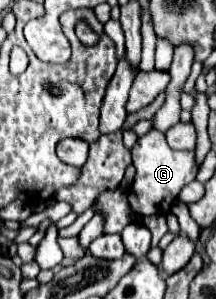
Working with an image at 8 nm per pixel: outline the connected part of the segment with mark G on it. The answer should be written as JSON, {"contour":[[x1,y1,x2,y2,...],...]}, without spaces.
{"contour":[[149,130,145,136,141,136,135,146,131,148,133,166,135,166,135,180,129,192,129,204,135,214,147,216,147,214,167,214,177,200,179,190,193,182,197,176,197,164,195,164,195,152,193,150,173,150,169,148,165,134,159,130]]}

